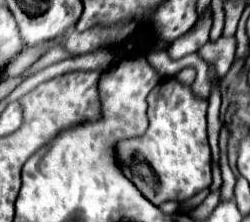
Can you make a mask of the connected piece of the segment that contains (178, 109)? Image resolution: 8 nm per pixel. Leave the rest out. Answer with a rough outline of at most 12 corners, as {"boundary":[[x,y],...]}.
{"boundary":[[163,79],[145,135],[115,143],[151,203],[211,185],[209,101]]}

